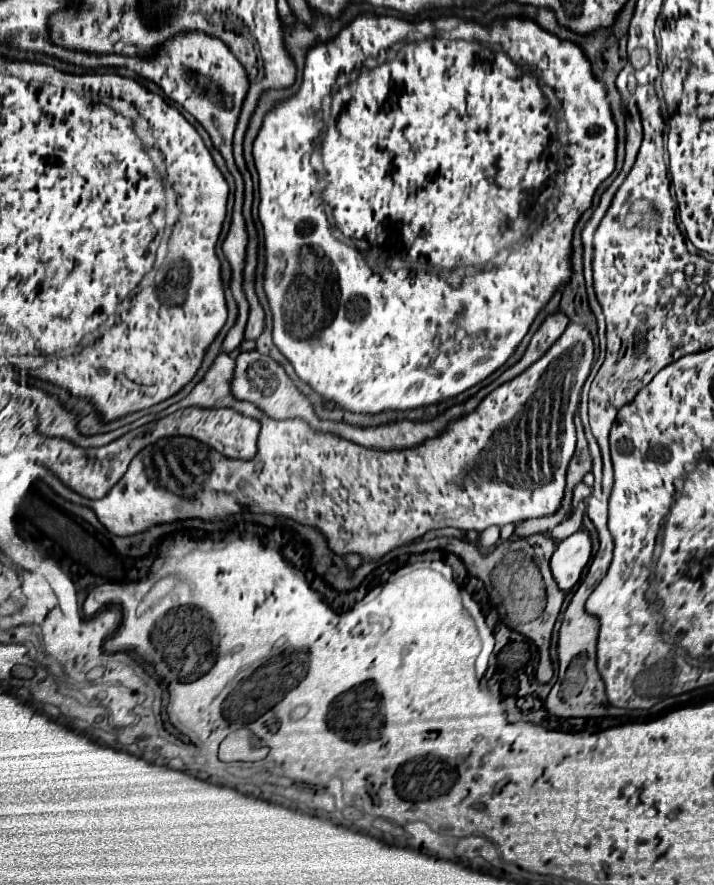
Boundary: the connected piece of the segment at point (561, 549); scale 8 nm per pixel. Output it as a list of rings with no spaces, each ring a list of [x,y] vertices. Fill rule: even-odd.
[[[577,530],[557,544],[551,556],[551,570],[561,590],[569,592],[581,578],[581,572],[591,560],[591,540],[585,530]]]

